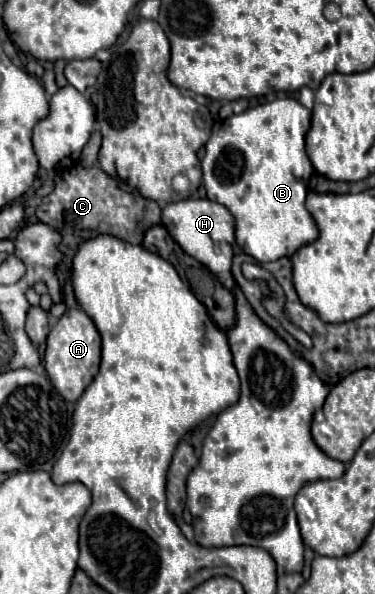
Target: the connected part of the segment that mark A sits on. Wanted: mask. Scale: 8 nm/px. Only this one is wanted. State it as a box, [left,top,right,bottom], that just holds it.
[45,308,101,402]

